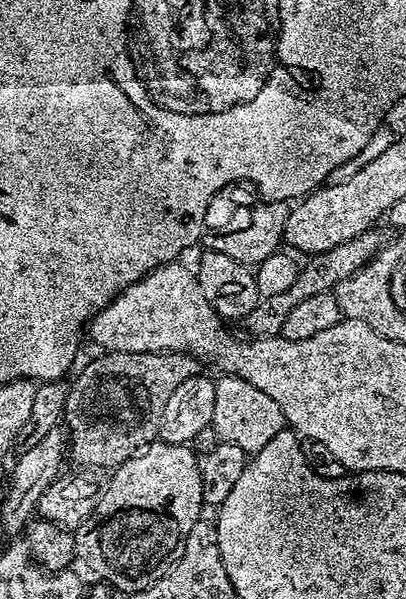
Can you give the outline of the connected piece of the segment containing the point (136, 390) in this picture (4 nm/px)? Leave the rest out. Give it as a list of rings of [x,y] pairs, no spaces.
[[[98,353],[94,362],[89,362],[81,371],[76,371],[77,379],[68,383],[67,404],[63,419],[64,429],[69,435],[68,453],[78,458],[85,468],[116,468],[136,454],[140,454],[153,442],[158,441],[160,422],[171,394],[183,381],[200,375],[202,363],[189,354],[110,354]]]

